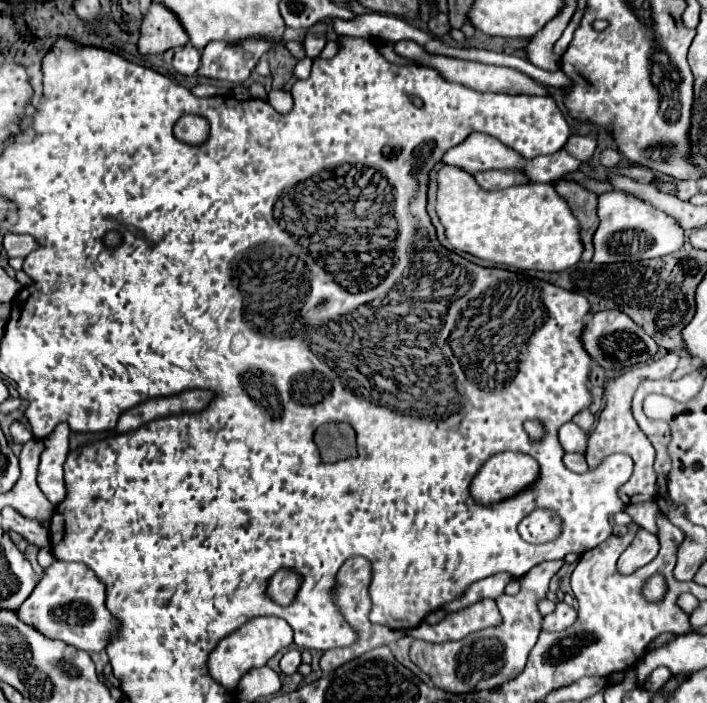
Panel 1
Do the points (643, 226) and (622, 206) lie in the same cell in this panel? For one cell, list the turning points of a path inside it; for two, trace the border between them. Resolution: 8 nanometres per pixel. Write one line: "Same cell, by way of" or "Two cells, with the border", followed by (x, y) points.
Same cell, by way of (626, 223)

